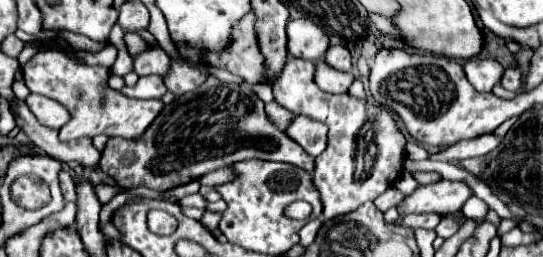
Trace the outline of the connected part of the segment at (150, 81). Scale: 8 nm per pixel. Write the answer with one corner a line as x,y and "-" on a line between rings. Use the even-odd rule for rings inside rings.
146,75
146,77
140,77
134,87
124,87
120,93
124,93
126,97
134,97
134,99
160,99
166,91
168,89
162,77

